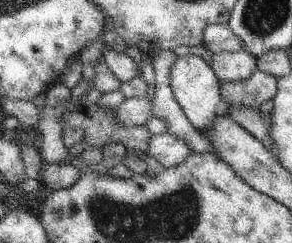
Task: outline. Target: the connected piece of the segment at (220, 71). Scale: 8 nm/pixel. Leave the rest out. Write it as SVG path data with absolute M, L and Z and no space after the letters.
M245 48L225 51L213 56L213 72L219 81L239 84L249 80L256 71L256 57Z

